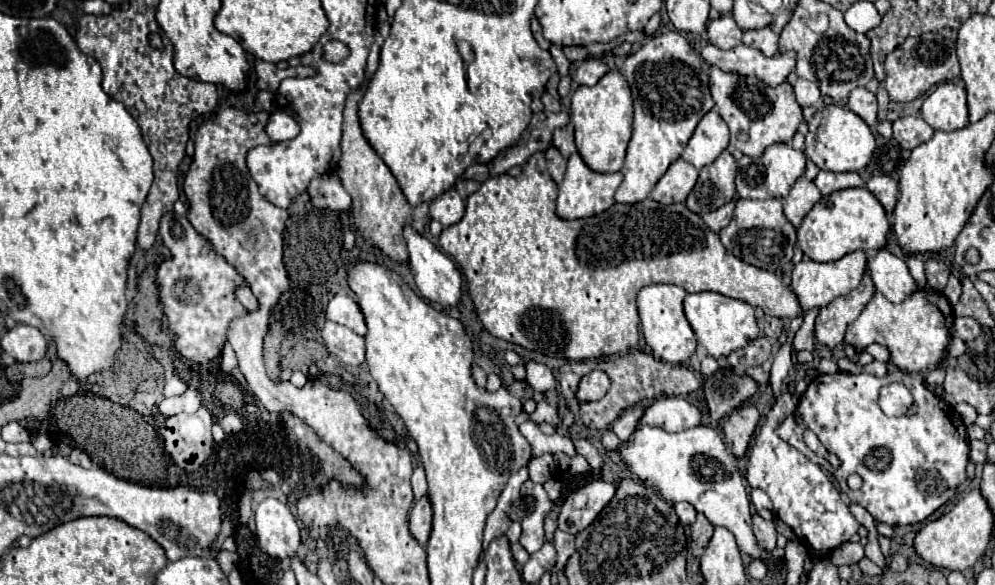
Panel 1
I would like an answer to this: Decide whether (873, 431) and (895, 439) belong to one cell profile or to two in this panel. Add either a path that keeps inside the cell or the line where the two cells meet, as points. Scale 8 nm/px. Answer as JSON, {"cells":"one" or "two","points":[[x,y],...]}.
{"cells":"one","points":[[884,435]]}

